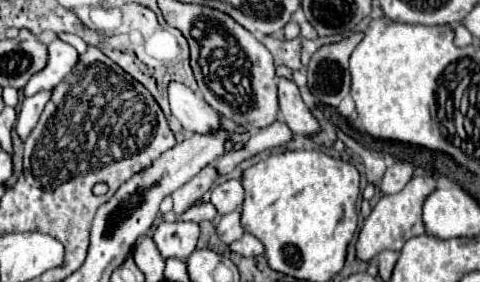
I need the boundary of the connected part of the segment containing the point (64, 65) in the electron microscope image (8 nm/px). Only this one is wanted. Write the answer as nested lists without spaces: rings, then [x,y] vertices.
[[[55,38],[49,44],[49,64],[27,82],[27,86],[23,88],[25,96],[33,96],[39,90],[55,88],[77,66],[77,58],[79,54],[71,44]]]

